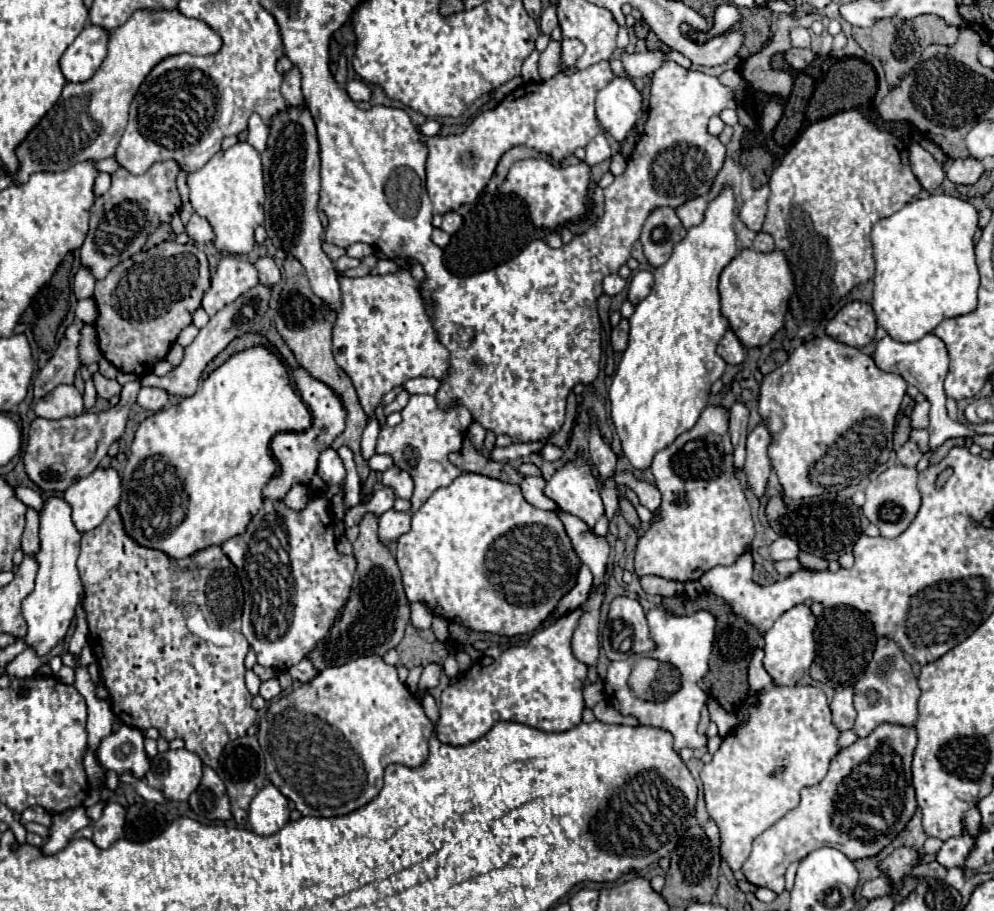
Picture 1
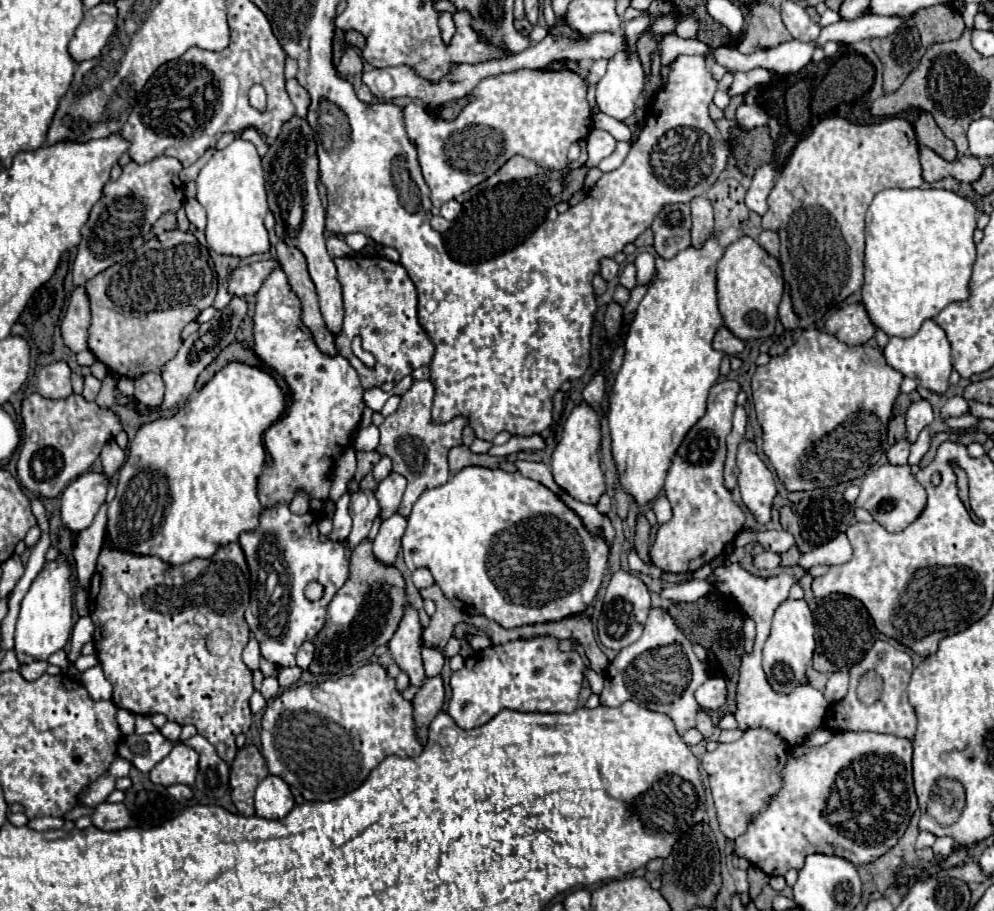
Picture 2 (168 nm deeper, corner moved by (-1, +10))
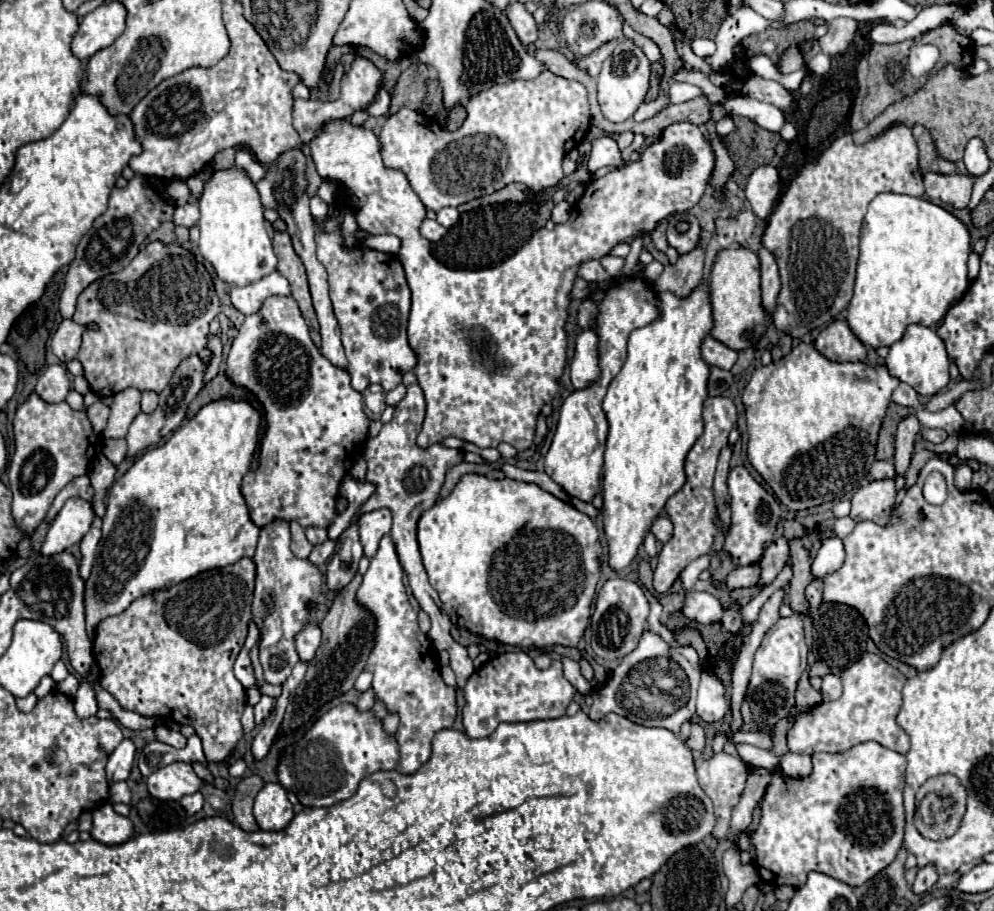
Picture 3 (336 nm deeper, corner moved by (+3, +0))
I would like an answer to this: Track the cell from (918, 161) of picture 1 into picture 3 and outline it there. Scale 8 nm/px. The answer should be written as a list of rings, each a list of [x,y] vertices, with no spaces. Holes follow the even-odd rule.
[[[928,172],[924,174],[924,186],[932,200],[942,200],[954,208],[966,208],[972,194],[972,178],[964,174],[944,176]]]

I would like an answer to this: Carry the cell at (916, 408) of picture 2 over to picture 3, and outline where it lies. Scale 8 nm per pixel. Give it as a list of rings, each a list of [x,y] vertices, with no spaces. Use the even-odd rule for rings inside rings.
[[[908,416],[898,424],[896,430],[896,454],[894,454],[894,468],[896,476],[904,476],[910,466],[910,456],[914,450],[914,442],[920,432],[920,422],[916,416]]]

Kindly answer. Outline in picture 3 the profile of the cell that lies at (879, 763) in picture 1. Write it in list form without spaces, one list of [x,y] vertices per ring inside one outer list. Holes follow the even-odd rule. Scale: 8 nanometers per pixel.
[[[862,742],[840,754],[814,754],[814,772],[806,778],[790,778],[784,774],[772,774],[768,792],[762,802],[762,818],[756,832],[748,838],[746,832],[738,836],[736,846],[748,850],[748,844],[756,848],[756,868],[768,884],[802,888],[808,872],[822,872],[848,886],[856,888],[874,878],[902,848],[904,838],[904,770],[906,758],[878,742]]]

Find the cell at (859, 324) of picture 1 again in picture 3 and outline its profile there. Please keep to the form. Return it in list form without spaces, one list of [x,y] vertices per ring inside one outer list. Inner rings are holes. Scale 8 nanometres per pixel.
[[[834,320],[816,338],[816,350],[832,362],[866,362],[864,344],[844,320]]]

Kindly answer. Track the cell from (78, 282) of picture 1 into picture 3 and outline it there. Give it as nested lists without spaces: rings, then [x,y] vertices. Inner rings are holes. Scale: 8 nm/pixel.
[[[62,320],[62,324],[58,326],[56,334],[52,336],[50,340],[50,348],[52,352],[62,360],[62,362],[70,362],[72,358],[76,358],[78,350],[80,350],[80,338],[82,338],[82,332],[86,328],[97,329],[95,323],[91,323],[88,326],[80,326],[72,320]]]

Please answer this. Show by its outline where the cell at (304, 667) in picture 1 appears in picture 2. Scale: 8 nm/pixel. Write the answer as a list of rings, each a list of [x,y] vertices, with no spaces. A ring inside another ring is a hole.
[[[306,642],[306,644],[302,644],[302,648],[296,654],[296,664],[302,670],[308,670],[308,666],[312,662],[312,656],[314,656],[314,646],[312,646],[312,642]]]

